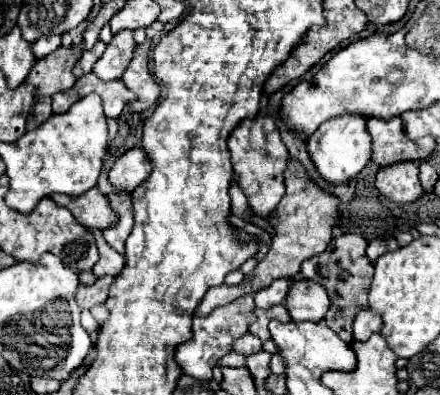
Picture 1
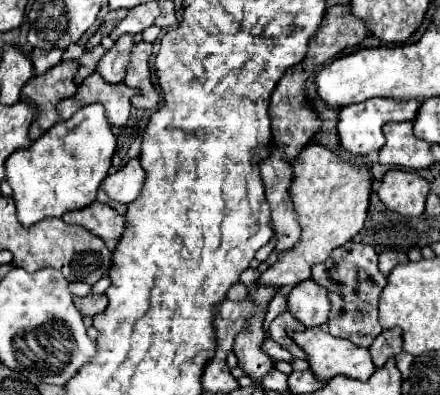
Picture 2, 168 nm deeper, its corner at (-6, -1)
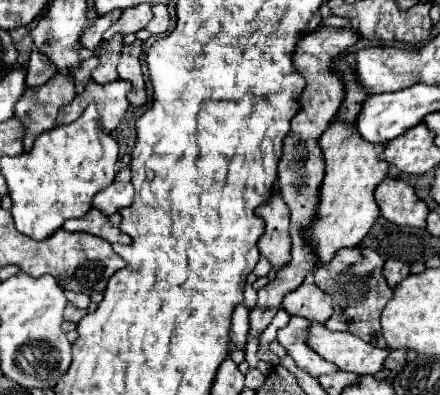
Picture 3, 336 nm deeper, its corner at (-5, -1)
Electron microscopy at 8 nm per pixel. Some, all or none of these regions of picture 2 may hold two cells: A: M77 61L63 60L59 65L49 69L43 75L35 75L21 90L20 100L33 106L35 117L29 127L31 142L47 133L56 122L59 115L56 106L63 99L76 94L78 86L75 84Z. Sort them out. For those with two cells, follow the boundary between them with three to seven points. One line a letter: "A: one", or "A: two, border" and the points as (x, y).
A: one

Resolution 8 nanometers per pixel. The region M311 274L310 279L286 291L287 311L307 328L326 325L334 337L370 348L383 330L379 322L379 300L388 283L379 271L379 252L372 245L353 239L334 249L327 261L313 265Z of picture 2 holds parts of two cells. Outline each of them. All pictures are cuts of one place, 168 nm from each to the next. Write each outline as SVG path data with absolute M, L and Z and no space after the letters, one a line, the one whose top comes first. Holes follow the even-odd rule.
M353 239L334 249L327 261L313 265L311 274L313 281L328 290L331 311L327 331L334 337L370 348L383 330L379 322L379 300L388 283L386 276L379 271L379 252L372 245Z
M312 278L286 291L290 314L305 327L325 326L331 311L328 290Z

